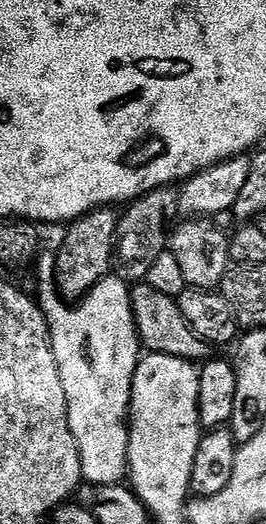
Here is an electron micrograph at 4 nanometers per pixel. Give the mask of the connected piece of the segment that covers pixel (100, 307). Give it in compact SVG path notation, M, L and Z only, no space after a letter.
M48 264L40 269L40 282L36 289L40 292L40 310L48 319L48 334L52 340L54 359L58 363L58 375L62 379L62 391L66 391L68 422L78 443L82 478L90 485L119 485L125 480L128 471L128 423L132 408L132 384L136 366L142 360L142 346L131 307L130 285L115 275L109 275L103 277L85 297L68 304L62 300L54 284L53 266Z

